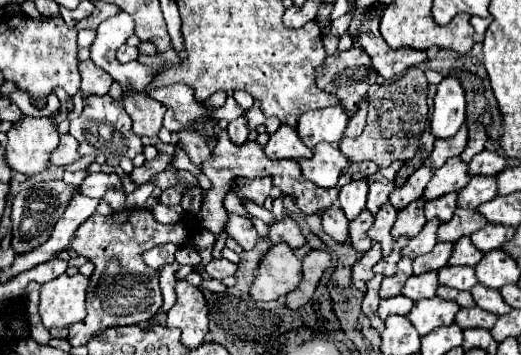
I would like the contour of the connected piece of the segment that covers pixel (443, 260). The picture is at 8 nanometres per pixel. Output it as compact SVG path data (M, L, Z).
M436 243L436 247L426 253L426 255L420 255L414 259L414 275L420 275L420 273L426 273L426 271L436 271L440 267L444 267L452 255L452 243Z

